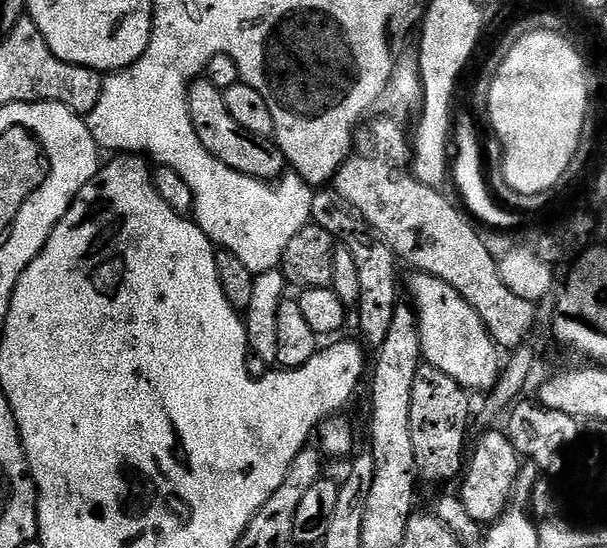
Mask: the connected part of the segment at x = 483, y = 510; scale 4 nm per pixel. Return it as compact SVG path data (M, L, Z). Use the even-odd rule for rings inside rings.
M505 431L488 432L480 437L478 445L475 448L473 445L460 476L460 485L462 484L460 499L467 514L483 526L489 526L495 520L502 519L507 508L511 507L519 471L519 454Z

